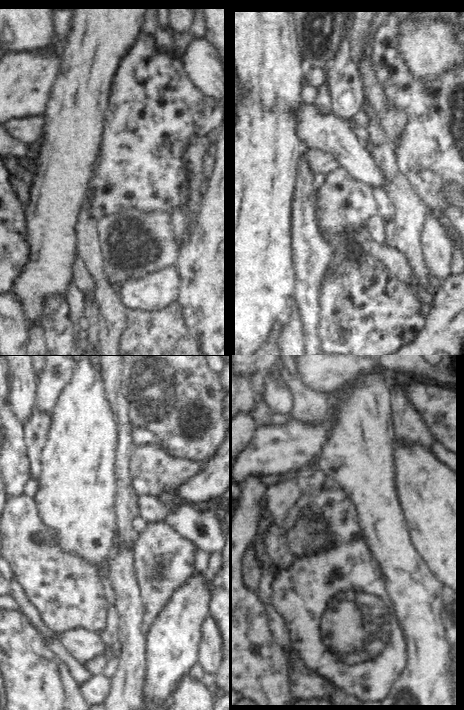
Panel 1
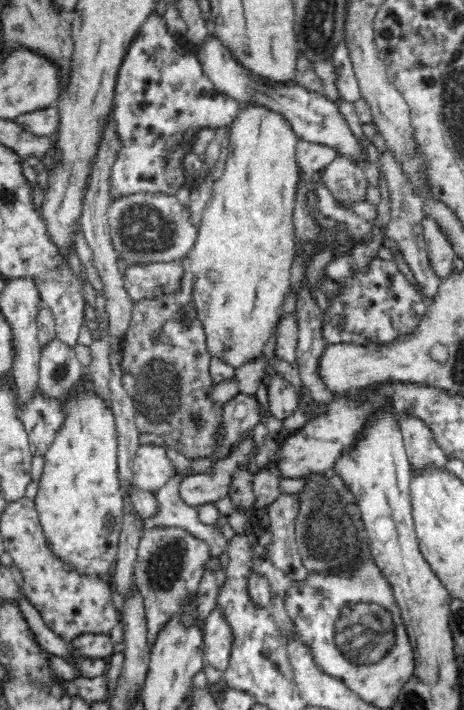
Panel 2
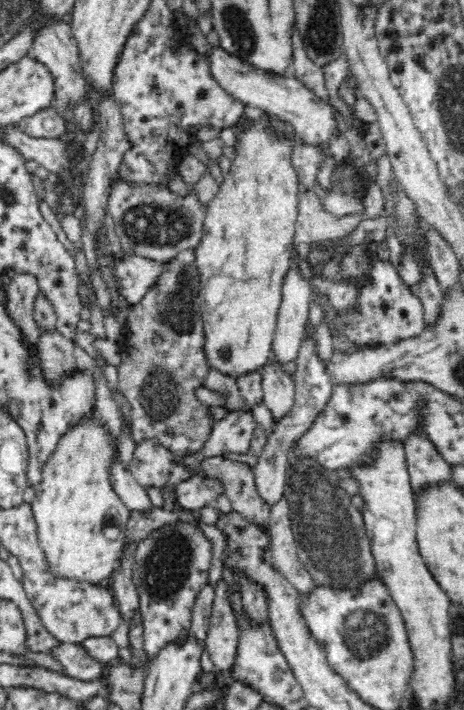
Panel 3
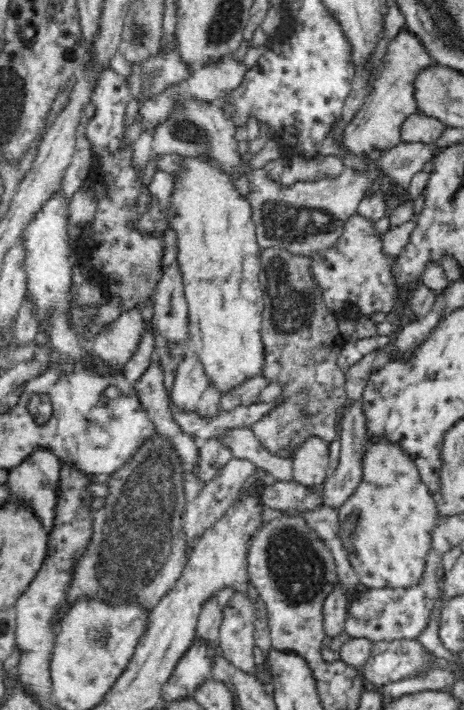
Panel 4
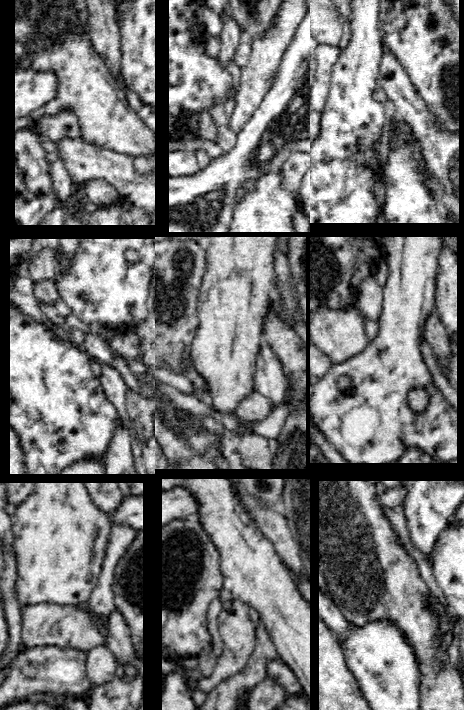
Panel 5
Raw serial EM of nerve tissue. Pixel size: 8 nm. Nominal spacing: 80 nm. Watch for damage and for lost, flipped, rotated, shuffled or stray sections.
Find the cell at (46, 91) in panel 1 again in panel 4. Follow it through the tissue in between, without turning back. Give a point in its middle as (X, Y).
(440, 93)

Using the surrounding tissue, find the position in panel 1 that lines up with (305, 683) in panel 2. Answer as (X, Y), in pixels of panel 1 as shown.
(297, 678)

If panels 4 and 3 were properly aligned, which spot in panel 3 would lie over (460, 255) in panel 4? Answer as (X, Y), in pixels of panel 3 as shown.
(3, 255)

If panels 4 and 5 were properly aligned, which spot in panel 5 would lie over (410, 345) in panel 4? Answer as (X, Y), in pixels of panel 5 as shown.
(62, 347)

